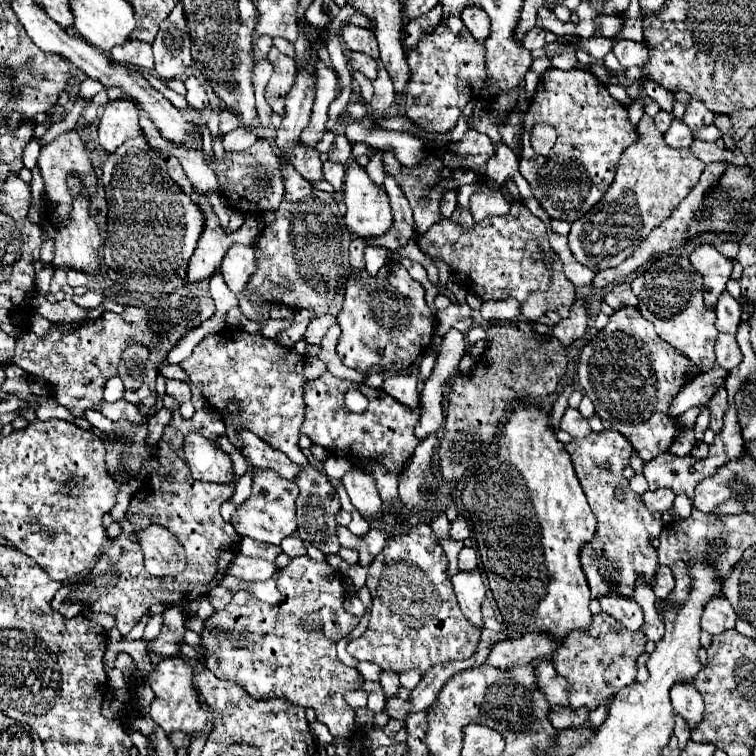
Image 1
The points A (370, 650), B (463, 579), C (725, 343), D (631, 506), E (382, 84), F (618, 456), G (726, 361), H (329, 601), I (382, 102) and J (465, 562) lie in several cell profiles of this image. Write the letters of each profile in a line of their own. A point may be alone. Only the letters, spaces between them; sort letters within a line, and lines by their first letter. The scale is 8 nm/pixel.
A
B
C G
D F
E I
H
J

